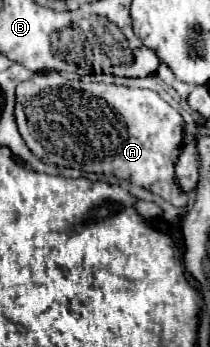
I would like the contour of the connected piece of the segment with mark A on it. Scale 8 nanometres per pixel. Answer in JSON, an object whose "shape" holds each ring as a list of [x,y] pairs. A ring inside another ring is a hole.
{"shape":[[[40,72],[16,88],[16,122],[26,146],[42,162],[76,168],[86,174],[110,174],[124,178],[162,196],[176,208],[184,208],[188,204],[188,192],[184,192],[174,178],[174,162],[178,160],[184,144],[184,120],[152,90],[82,82],[60,72]]]}

